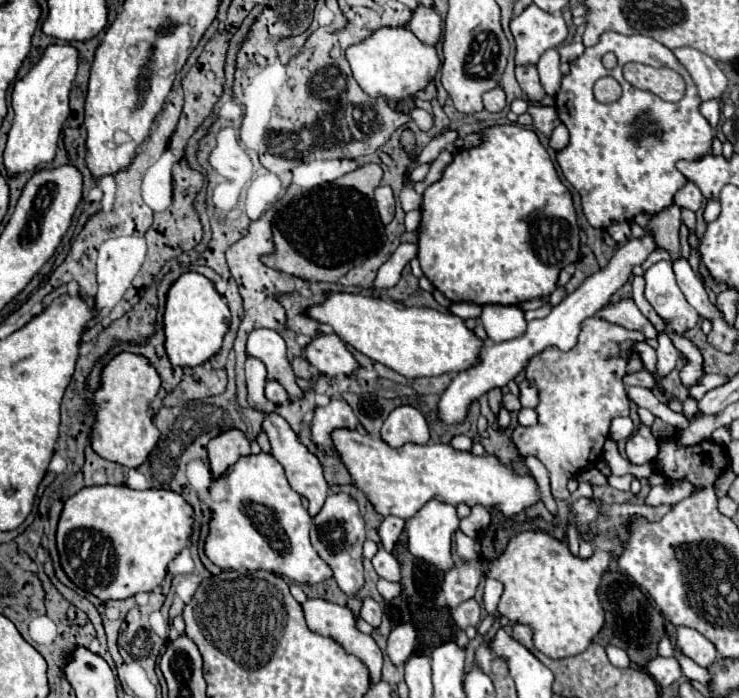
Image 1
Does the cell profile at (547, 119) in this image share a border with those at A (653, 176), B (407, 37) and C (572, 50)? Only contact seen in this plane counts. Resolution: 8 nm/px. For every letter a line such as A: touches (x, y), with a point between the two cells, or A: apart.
A: touches (557, 114)
B: apart
C: apart

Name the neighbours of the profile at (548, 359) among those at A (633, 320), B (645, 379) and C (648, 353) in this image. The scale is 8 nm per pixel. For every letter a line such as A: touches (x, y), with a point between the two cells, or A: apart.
A: touches (621, 325)
B: touches (622, 380)
C: touches (636, 341)

